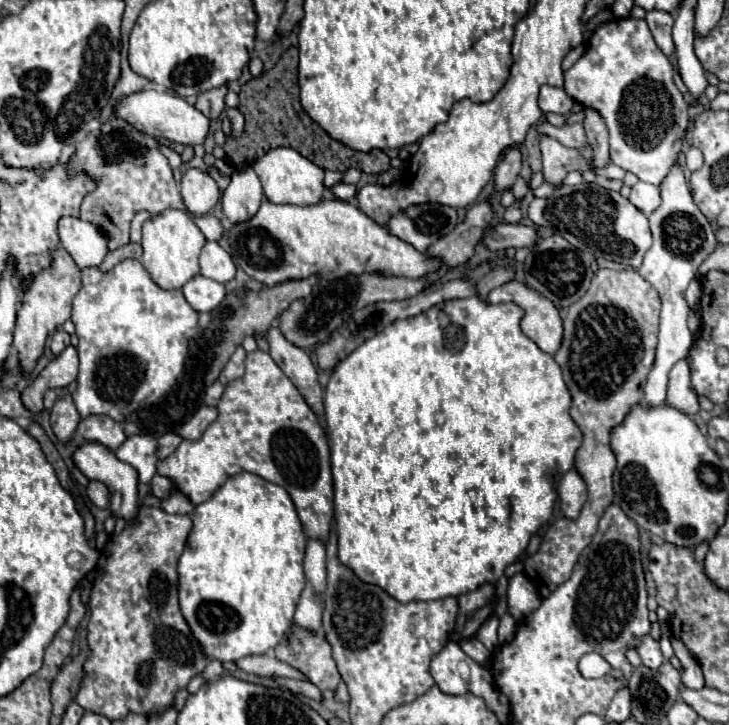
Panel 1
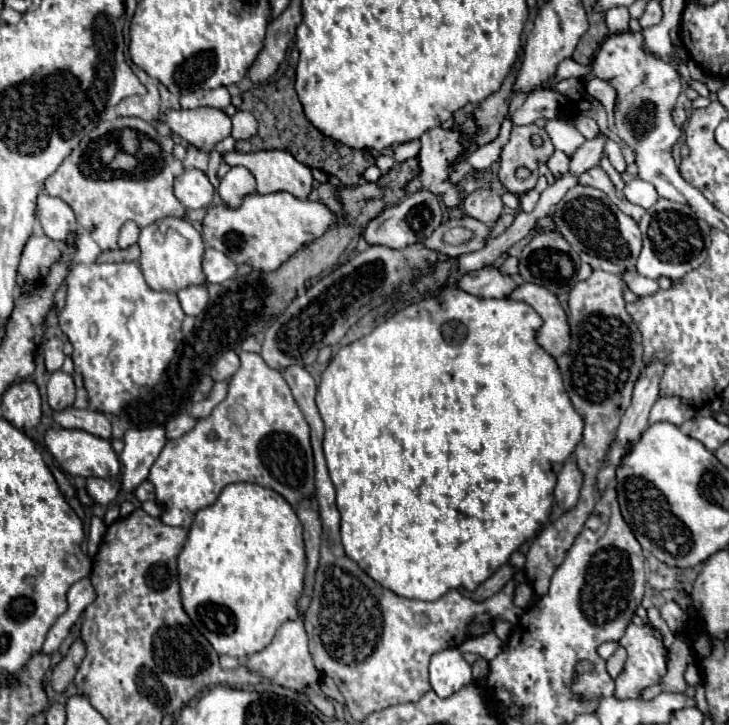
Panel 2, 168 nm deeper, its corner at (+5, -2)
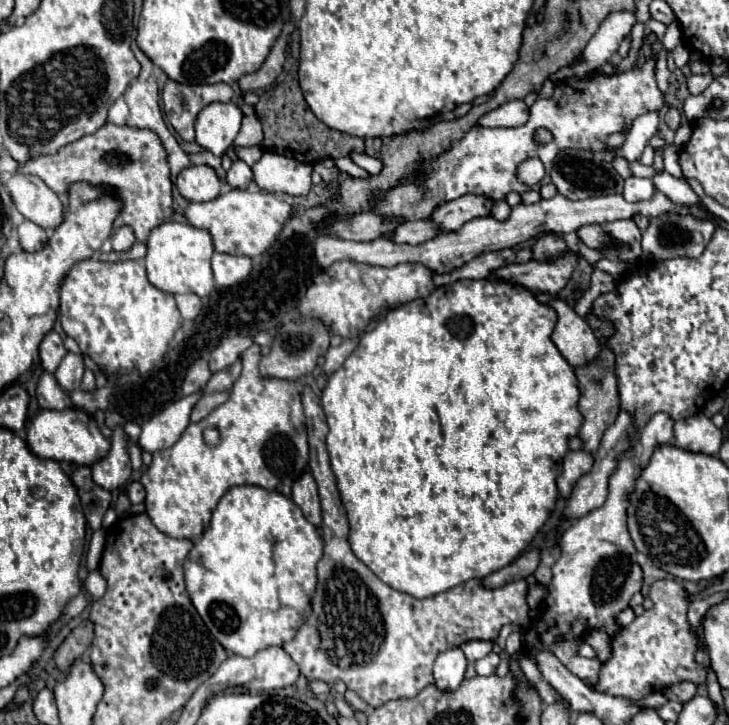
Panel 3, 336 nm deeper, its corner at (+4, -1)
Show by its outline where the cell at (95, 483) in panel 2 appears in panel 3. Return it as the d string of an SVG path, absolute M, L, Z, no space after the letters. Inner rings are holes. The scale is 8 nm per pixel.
M115 428L111 438L111 452L91 468L93 482L109 492L117 490L131 478L131 462L125 448L125 438L127 436L123 428Z

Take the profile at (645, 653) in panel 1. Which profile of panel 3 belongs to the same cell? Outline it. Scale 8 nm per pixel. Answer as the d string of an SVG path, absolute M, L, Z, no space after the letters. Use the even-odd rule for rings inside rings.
M659 580L651 586L649 598L655 606L645 610L611 638L613 658L605 662L599 672L599 684L595 686L599 692L641 700L651 692L661 692L683 680L695 684L705 682L705 668L695 662L697 642L687 622L687 592L677 580Z

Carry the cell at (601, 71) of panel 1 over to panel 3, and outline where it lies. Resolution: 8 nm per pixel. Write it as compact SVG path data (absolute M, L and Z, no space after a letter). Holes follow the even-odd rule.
M661 170L659 174L653 176L655 188L665 194L671 202L681 204L681 206L703 206L701 198L695 194L695 190L689 186L685 178L675 178L669 172Z

